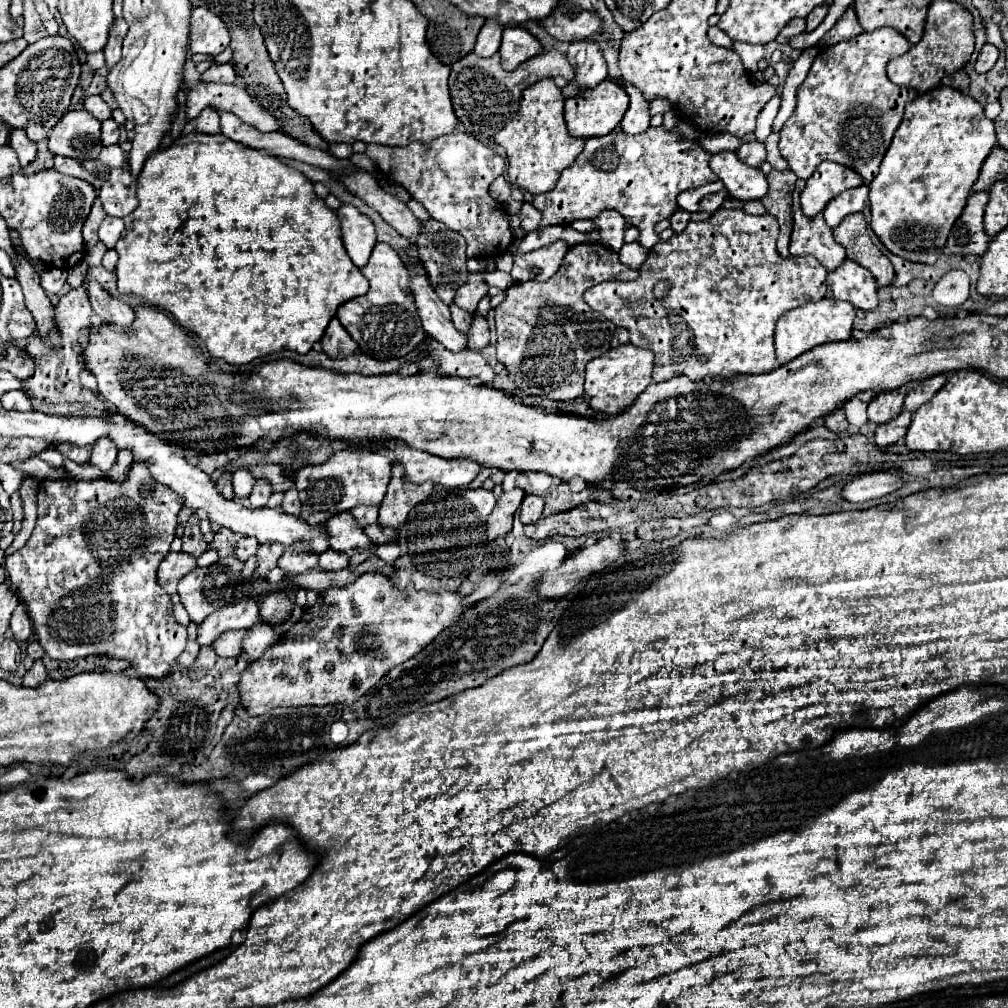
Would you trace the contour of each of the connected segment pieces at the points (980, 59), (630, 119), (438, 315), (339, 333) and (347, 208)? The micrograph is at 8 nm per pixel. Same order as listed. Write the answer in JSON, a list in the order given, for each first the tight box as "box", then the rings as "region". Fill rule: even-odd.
[{"box":[975,44,999,74],"region":[[[985,44],[985,46],[981,48],[981,52],[979,52],[979,56],[977,56],[975,70],[977,70],[979,74],[985,74],[985,72],[989,72],[989,70],[993,68],[993,64],[997,62],[997,56],[999,56],[997,48],[995,48],[993,44]]]},{"box":[621,86,649,134],"region":[[[627,86],[625,88],[627,94],[631,96],[631,110],[625,112],[623,120],[621,120],[621,130],[627,134],[637,134],[637,132],[645,132],[649,128],[649,106],[645,102],[645,98],[641,96],[641,92],[637,88]]]},{"box":[401,254,467,350],"region":[[[401,254],[401,260],[409,274],[409,290],[417,306],[417,314],[421,316],[425,332],[439,340],[447,350],[463,350],[467,348],[467,336],[455,330],[451,324],[449,306],[441,302],[435,294],[433,286],[429,284],[427,270],[423,268],[421,260],[415,254]]]},{"box":[321,318,357,358],"region":[[[333,318],[321,338],[321,348],[327,356],[331,358],[347,358],[351,354],[355,354],[357,344],[355,340],[347,334],[347,330],[339,324],[337,318]]]},{"box":[335,204,377,268],"region":[[[341,204],[341,208],[335,214],[341,222],[341,238],[343,238],[349,258],[353,260],[355,266],[359,268],[365,266],[377,242],[373,222],[351,204]]]}]

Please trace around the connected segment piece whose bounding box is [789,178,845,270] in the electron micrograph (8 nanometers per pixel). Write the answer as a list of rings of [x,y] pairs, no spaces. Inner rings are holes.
[[[805,180],[795,182],[793,190],[793,232],[789,252],[791,256],[815,256],[827,270],[835,270],[845,260],[845,248],[833,240],[831,228],[823,218],[807,218],[799,208],[799,192]]]

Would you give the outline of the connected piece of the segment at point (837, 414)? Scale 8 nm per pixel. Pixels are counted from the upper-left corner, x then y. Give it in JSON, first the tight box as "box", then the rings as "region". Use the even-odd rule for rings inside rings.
{"box":[825,410,849,434],"region":[[[835,410],[835,412],[831,412],[829,416],[825,416],[825,426],[827,426],[831,432],[835,432],[835,434],[845,432],[847,426],[849,426],[849,422],[847,422],[847,418],[845,418],[845,410]]]}

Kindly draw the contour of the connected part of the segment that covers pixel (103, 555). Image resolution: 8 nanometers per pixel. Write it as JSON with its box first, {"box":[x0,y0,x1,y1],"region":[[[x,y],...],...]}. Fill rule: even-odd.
{"box":[5,464,187,680],"region":[[[133,464],[123,482],[113,482],[113,480],[107,480],[107,478],[89,480],[89,482],[81,482],[81,480],[75,480],[75,478],[65,478],[65,480],[43,480],[39,484],[37,526],[35,526],[31,538],[27,540],[27,544],[21,550],[17,550],[17,552],[13,552],[11,556],[5,558],[5,570],[9,574],[9,580],[11,580],[11,586],[15,590],[15,594],[27,606],[29,618],[31,618],[35,634],[37,634],[37,640],[43,646],[43,650],[47,652],[47,656],[51,656],[55,660],[75,660],[75,658],[87,658],[87,656],[109,656],[109,658],[127,660],[131,664],[131,668],[139,676],[149,676],[149,678],[161,680],[163,676],[169,674],[171,666],[175,664],[179,654],[185,650],[187,628],[175,622],[175,618],[171,614],[171,610],[173,610],[171,596],[157,584],[157,568],[159,568],[161,560],[165,558],[165,554],[169,552],[171,540],[175,538],[177,514],[179,514],[179,510],[183,506],[181,500],[183,498],[179,498],[175,492],[171,492],[171,488],[157,484],[151,478],[151,474],[147,472],[147,468],[143,468],[143,464]],[[143,486],[149,486],[151,494],[143,494],[141,492]]]}

